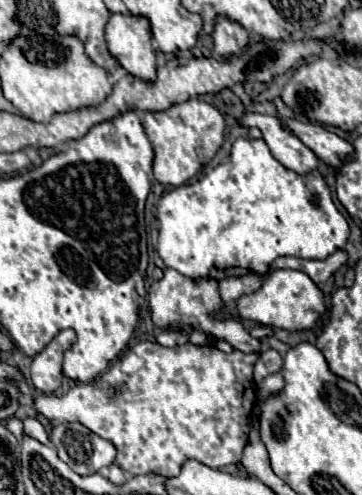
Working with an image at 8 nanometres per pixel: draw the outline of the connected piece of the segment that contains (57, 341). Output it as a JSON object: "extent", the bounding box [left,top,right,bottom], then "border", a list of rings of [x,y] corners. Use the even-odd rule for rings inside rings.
{"extent":[30,330,76,394],"border":[[[74,330],[61,331],[51,342],[32,358],[30,376],[34,386],[44,392],[52,394],[62,384],[62,364],[64,352],[76,341]]]}

